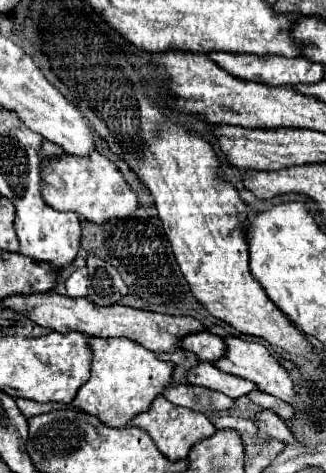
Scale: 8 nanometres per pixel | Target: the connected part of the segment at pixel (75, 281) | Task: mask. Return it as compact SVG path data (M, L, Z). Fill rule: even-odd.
M81 267L71 273L71 277L65 281L67 295L69 297L87 297L87 269Z

